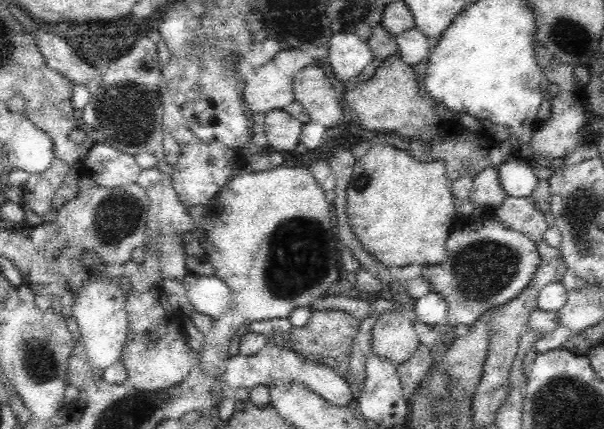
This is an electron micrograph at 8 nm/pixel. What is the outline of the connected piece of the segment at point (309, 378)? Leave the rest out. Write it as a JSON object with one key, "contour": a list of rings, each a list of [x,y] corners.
{"contour":[[[272,337],[266,346],[250,357],[244,355],[234,355],[226,363],[226,373],[222,375],[222,398],[232,397],[233,391],[244,388],[249,391],[256,385],[270,385],[270,383],[282,382],[283,380],[296,380],[308,385],[316,394],[319,394],[330,405],[336,408],[347,408],[354,406],[354,396],[352,396],[352,387],[348,381],[326,365],[313,363],[303,359],[301,356],[288,349],[285,346],[279,346]]]}

